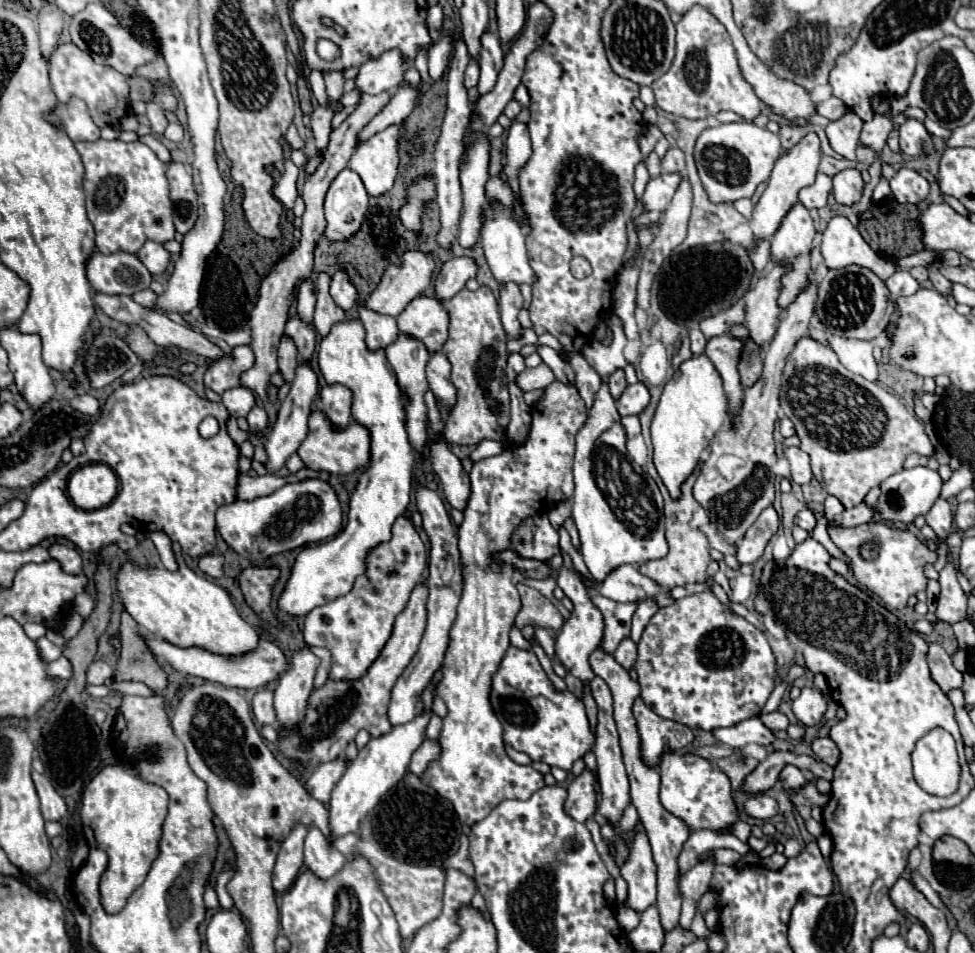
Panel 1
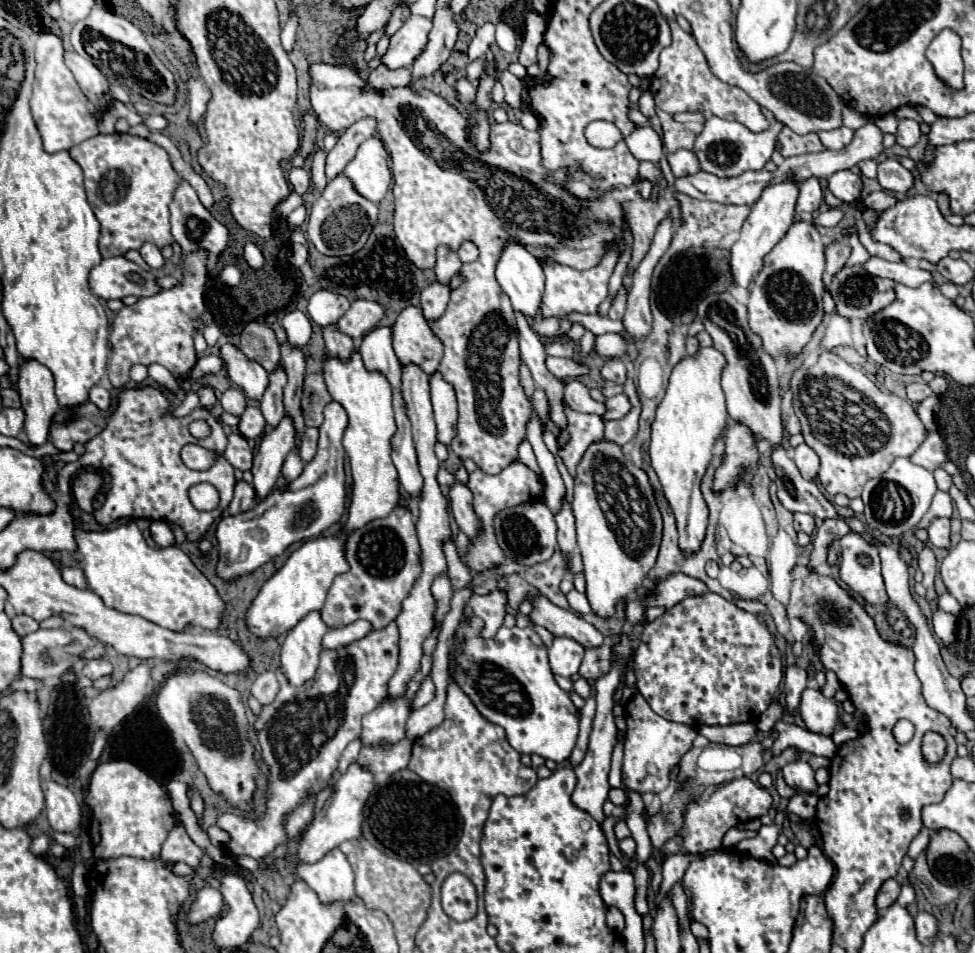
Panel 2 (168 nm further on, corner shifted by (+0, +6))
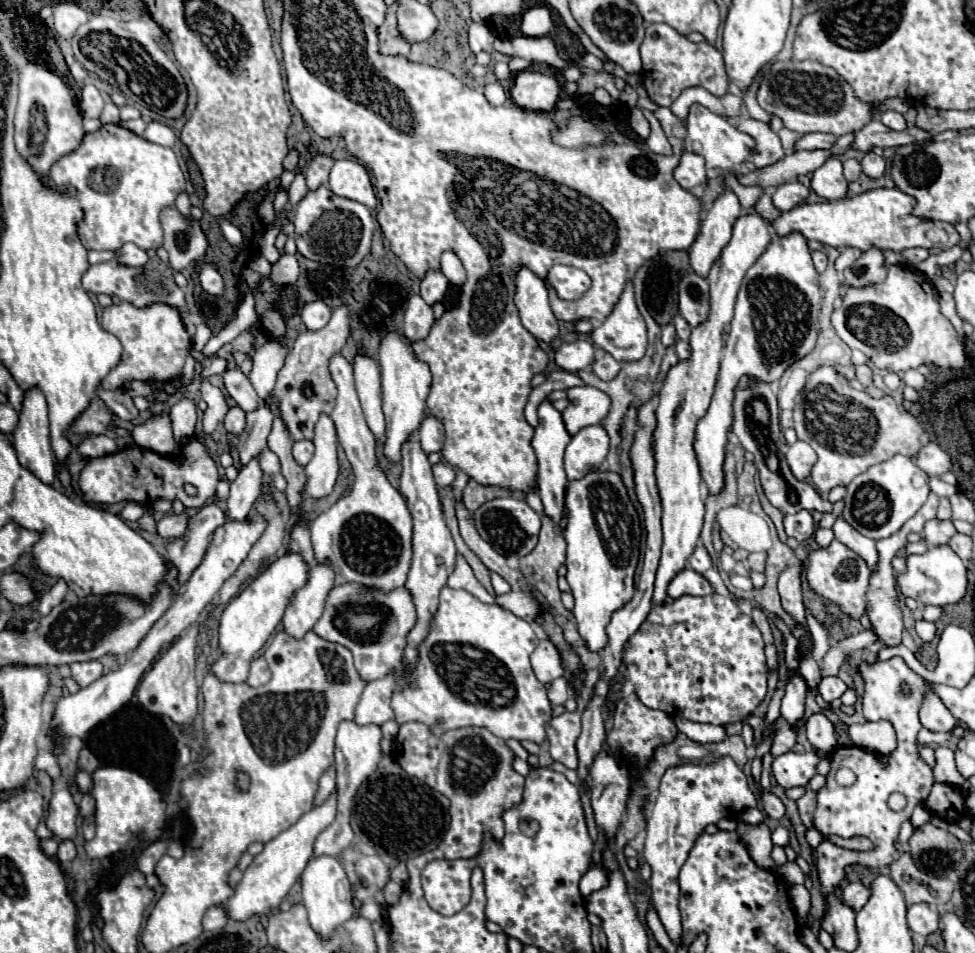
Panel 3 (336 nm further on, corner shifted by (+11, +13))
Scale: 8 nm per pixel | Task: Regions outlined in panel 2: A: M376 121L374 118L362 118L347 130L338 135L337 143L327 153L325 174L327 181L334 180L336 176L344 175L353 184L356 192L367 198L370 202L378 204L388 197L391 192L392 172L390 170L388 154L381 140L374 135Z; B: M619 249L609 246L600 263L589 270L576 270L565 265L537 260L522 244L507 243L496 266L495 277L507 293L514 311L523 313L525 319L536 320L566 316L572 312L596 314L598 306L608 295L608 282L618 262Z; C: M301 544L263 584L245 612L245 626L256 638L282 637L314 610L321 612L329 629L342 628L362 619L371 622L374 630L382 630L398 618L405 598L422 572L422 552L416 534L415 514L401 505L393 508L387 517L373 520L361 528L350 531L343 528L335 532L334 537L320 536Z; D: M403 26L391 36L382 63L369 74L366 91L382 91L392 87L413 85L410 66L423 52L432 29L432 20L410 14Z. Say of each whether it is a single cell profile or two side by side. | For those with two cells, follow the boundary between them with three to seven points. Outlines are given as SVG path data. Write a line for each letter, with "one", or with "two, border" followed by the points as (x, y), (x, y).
A: two, border (374, 135), (369, 137), (356, 150), (355, 155), (344, 166), (343, 173)
B: two, border (540, 261), (540, 266), (545, 276), (545, 283), (541, 302), (537, 310), (539, 317)
C: two, border (334, 537), (341, 536), (344, 540), (343, 553), (348, 569), (332, 580), (320, 610)
D: two, border (381, 63), (393, 69), (403, 66), (409, 67)

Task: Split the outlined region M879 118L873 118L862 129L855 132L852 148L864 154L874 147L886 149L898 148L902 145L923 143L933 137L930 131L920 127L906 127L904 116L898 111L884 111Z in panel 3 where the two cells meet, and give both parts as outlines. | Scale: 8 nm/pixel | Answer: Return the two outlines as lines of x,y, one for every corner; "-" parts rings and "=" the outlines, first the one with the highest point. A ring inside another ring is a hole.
884,111
881,113
879,121
882,122
886,127
894,131
902,131
904,128
907,128
907,123
904,116
898,111
=
873,118
862,129
855,132
852,148
866,154
874,147
898,148
902,145
923,143
923,141
929,141
931,137
933,137
933,133
920,127
915,126
909,129
904,128
902,131
894,131
880,122
879,118

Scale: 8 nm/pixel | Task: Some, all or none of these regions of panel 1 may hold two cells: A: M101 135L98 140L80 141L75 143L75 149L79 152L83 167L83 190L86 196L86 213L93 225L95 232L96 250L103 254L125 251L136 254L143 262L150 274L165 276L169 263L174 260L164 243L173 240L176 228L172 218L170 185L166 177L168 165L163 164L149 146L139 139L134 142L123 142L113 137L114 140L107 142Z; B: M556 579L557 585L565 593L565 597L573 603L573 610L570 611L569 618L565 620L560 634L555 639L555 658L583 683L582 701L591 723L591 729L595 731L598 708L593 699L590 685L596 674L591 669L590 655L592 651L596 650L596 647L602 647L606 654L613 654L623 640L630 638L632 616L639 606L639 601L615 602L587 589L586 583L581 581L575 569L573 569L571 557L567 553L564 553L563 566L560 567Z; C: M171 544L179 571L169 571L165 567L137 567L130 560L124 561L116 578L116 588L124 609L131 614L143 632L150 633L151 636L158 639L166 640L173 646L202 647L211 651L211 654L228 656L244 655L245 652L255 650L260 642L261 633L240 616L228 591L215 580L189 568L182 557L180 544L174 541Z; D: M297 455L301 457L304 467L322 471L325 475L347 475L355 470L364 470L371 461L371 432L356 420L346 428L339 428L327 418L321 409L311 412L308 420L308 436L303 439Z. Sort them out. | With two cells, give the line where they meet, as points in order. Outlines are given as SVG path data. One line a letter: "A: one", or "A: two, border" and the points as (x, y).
A: two, border (163, 244), (147, 239), (136, 251), (137, 254)
B: two, border (591, 590), (589, 592), (591, 598), (603, 618), (604, 627), (600, 646)
C: one
D: one

